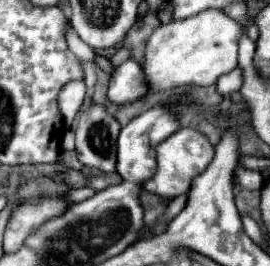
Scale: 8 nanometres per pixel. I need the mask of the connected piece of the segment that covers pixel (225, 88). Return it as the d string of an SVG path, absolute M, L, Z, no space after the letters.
M235 68L235 70L219 76L219 80L217 80L217 92L221 96L229 96L233 92L239 92L241 84L243 84L243 72L241 72L241 68Z

